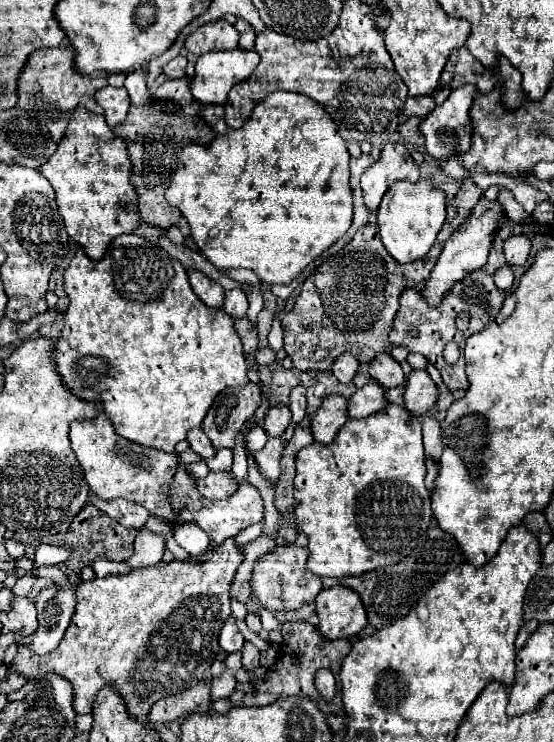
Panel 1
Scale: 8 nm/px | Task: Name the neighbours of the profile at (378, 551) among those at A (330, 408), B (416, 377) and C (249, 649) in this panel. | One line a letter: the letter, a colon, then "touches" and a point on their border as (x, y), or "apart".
A: touches (333, 438)
B: touches (411, 412)
C: apart

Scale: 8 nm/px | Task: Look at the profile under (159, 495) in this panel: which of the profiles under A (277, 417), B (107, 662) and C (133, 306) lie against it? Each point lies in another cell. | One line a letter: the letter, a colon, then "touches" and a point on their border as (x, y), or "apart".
A: apart
B: touches (223, 542)
C: touches (133, 441)

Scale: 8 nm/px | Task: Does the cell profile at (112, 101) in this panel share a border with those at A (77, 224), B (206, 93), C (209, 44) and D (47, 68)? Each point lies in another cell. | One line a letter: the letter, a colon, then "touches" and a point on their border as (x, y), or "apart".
A: touches (107, 122)
B: apart
C: apart
D: touches (97, 100)

